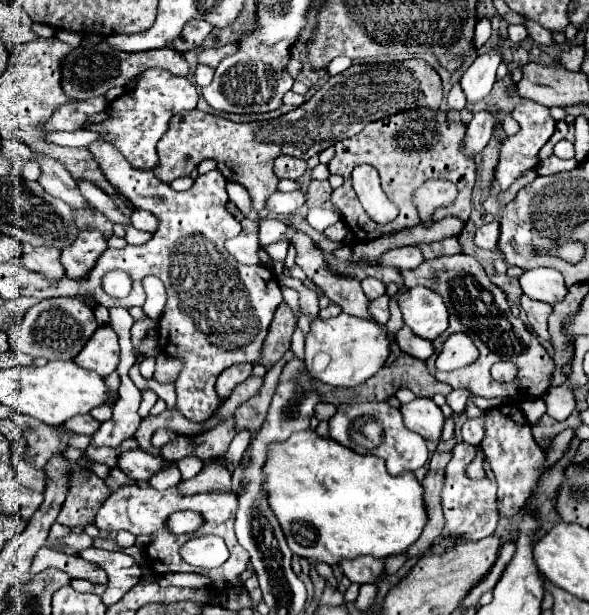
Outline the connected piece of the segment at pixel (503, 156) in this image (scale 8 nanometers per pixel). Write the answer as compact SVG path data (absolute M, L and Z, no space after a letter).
M522 100L514 112L512 112L512 118L516 118L516 122L520 124L520 132L514 134L514 136L506 136L502 140L502 146L500 146L500 158L498 158L498 166L494 170L494 182L492 182L492 188L490 188L490 196L498 196L502 194L504 190L508 190L508 186L518 178L522 176L526 170L534 168L536 166L536 158L538 158L538 152L540 148L548 142L548 138L554 134L556 130L556 120L550 116L548 108L542 108L540 104L534 104L532 100Z

